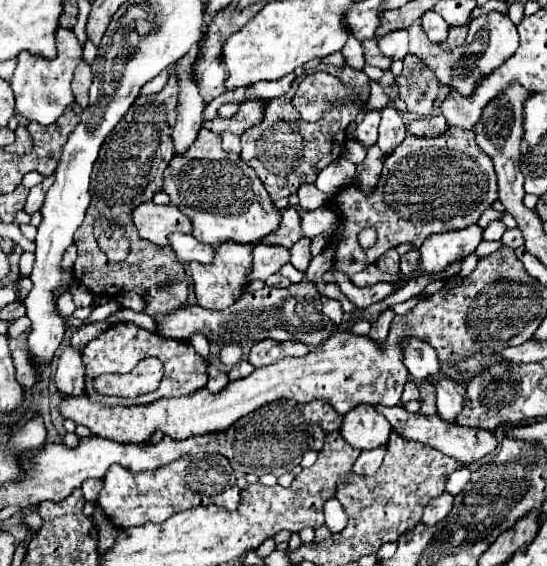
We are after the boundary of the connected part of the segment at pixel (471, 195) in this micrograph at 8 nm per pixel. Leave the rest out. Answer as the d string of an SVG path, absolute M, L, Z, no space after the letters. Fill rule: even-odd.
M449 128L435 138L407 134L403 144L399 144L391 156L385 156L381 178L373 194L365 194L355 182L349 182L325 204L339 216L339 230L333 234L331 246L327 246L335 254L333 270L353 276L401 242L419 250L423 240L431 234L467 228L491 208L497 200L497 190L491 158L475 144L473 130ZM365 226L375 226L379 234L377 244L369 250L363 250L357 242L357 234Z

